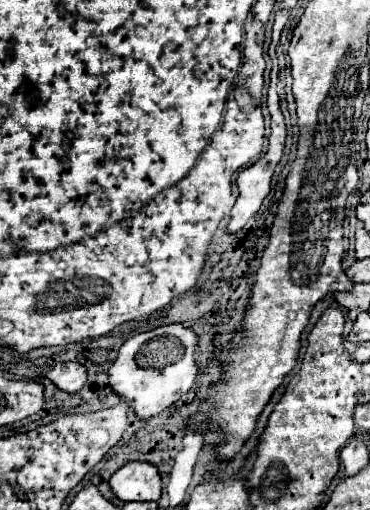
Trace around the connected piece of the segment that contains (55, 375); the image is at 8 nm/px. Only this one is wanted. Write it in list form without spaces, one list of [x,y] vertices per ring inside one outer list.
[[[56,363],[52,367],[44,367],[42,375],[66,393],[80,391],[88,381],[88,373],[82,363]]]

